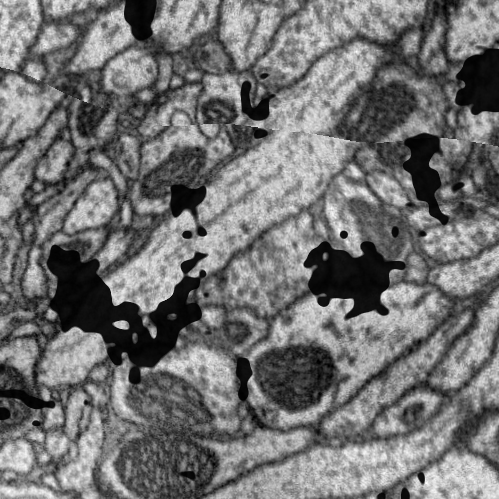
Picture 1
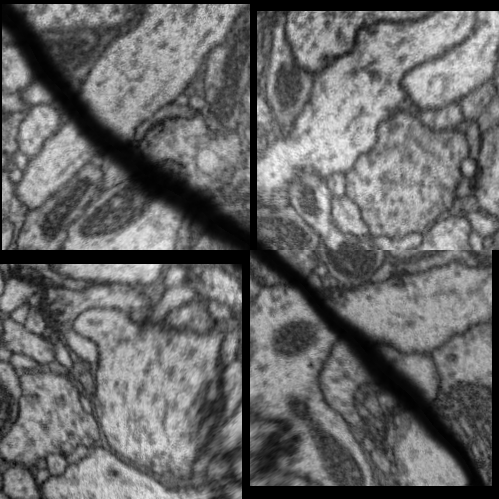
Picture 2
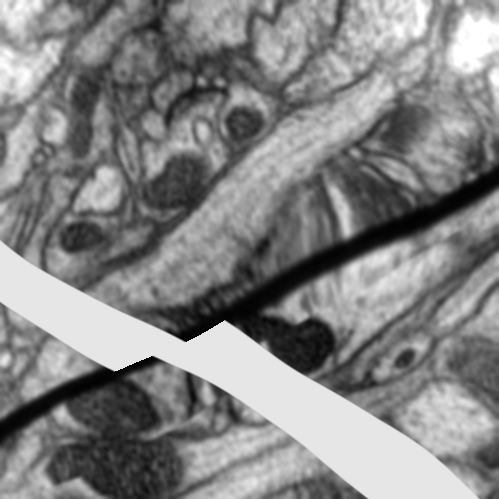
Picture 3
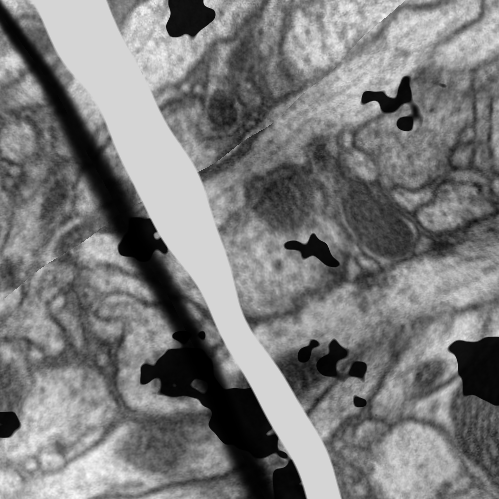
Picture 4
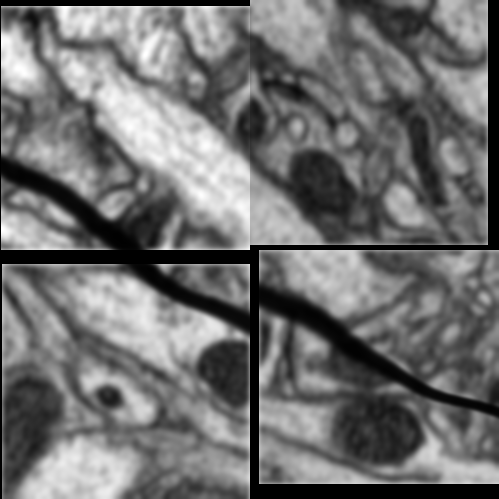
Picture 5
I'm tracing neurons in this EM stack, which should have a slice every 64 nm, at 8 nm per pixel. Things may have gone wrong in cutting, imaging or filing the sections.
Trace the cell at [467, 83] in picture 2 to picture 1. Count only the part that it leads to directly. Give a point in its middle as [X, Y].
[479, 18]

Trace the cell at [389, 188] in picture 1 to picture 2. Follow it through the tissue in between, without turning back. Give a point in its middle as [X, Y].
[346, 213]

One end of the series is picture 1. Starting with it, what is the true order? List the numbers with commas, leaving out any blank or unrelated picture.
1, 3, 5, 4, 2

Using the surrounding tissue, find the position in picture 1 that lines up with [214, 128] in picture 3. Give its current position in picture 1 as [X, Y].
[190, 116]

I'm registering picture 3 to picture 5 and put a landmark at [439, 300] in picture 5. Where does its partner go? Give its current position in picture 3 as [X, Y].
[48, 361]

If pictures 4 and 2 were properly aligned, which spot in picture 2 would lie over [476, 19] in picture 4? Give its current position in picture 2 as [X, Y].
[466, 36]

